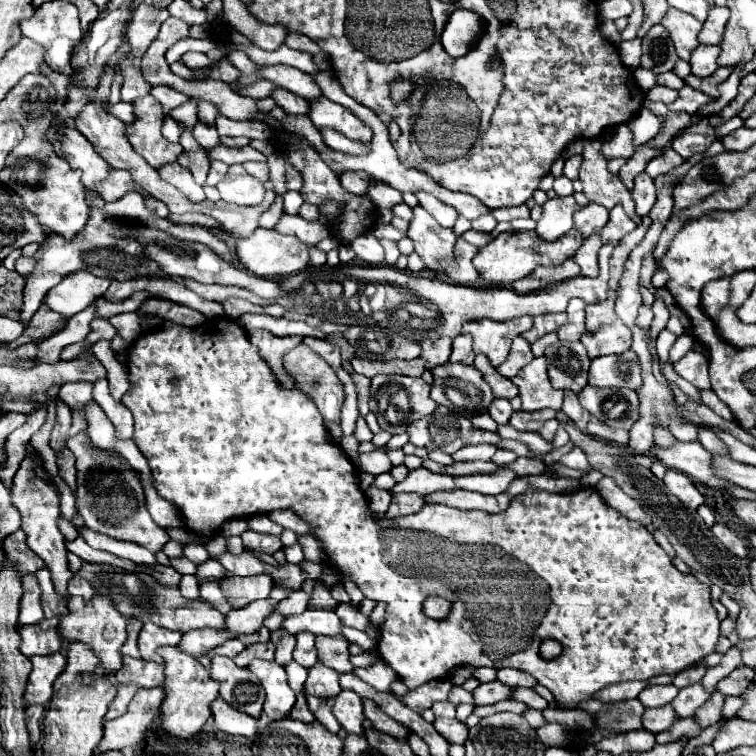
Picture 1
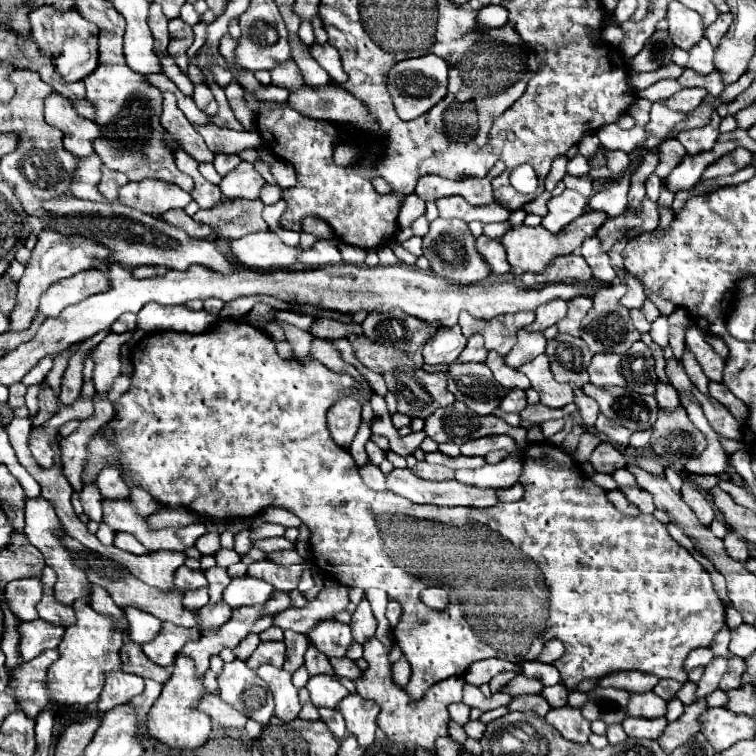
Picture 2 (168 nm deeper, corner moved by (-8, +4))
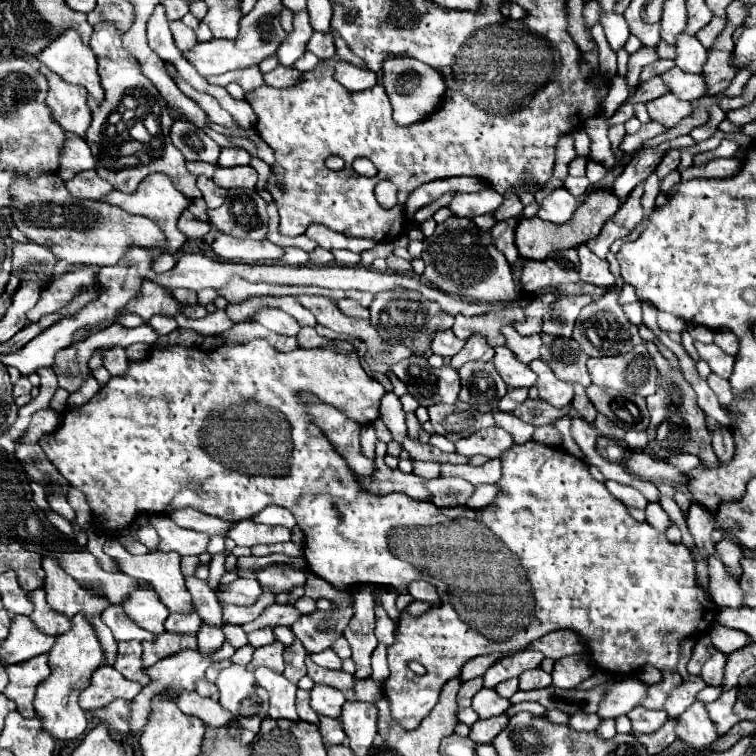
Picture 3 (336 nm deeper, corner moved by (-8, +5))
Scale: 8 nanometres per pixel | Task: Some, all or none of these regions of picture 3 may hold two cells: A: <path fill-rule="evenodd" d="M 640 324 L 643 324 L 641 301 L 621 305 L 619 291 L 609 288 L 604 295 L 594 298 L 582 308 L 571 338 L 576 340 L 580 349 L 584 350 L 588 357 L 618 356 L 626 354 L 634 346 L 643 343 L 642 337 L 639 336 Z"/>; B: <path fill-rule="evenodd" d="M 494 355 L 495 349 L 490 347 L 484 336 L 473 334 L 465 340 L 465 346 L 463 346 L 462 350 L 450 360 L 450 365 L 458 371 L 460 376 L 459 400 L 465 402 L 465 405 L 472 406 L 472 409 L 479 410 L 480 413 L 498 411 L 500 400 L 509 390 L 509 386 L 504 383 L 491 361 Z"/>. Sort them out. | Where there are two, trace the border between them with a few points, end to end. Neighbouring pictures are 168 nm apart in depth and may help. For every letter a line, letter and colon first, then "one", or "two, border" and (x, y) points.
A: two, border (623, 305), (622, 308), (625, 315), (638, 326)
B: two, border (490, 361), (468, 361), (456, 370)

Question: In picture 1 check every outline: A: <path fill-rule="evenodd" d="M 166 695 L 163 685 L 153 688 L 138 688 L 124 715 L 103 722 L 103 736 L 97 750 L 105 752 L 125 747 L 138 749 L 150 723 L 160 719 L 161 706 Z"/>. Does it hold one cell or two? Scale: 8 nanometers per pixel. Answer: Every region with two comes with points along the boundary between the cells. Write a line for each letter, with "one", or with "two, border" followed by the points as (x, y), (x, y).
A: one

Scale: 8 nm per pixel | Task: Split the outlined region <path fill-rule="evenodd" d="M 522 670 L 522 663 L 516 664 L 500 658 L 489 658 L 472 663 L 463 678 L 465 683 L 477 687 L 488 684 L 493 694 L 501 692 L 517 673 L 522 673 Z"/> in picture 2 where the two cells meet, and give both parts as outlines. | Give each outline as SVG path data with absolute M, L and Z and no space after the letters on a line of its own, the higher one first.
M489 658L472 663L468 671L463 675L463 678L465 683L480 687L481 685L488 684L495 675L507 671L522 673L522 670L522 663L516 664L500 658Z
M504 672L500 673L498 675L495 675L491 681L488 682L489 690L491 691L491 694L501 692L502 689L507 685L507 683L510 683L510 681L516 676L517 673L512 672Z

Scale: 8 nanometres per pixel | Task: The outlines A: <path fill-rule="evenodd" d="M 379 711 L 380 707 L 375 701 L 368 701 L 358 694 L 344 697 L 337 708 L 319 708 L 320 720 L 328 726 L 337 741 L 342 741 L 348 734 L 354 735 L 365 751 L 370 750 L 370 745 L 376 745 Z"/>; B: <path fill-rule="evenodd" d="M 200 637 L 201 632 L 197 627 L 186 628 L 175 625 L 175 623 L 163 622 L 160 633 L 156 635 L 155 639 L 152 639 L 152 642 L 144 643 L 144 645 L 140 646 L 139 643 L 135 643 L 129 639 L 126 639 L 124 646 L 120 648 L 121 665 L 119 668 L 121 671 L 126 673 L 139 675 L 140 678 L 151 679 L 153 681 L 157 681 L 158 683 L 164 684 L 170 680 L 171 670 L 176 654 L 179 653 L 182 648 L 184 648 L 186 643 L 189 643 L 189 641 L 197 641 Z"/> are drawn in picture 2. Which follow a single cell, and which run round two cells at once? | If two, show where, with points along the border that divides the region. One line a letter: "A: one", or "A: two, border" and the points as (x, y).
A: two, border (337, 708), (344, 721), (348, 733)
B: two, border (142, 646), (142, 651), (151, 660), (162, 666), (171, 667)

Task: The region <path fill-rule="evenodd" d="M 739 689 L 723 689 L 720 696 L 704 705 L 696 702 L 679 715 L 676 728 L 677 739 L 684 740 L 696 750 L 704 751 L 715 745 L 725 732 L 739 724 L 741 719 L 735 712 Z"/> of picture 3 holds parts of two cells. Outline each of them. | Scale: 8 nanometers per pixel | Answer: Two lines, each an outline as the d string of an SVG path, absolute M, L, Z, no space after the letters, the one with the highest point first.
M738 688L723 689L716 700L706 704L710 719L715 722L716 726L719 727L719 732L722 734L741 722L739 714L735 712L738 697Z
M696 702L679 715L676 728L677 739L684 740L696 750L704 751L715 745L723 734L719 727L710 719L709 712L703 702Z

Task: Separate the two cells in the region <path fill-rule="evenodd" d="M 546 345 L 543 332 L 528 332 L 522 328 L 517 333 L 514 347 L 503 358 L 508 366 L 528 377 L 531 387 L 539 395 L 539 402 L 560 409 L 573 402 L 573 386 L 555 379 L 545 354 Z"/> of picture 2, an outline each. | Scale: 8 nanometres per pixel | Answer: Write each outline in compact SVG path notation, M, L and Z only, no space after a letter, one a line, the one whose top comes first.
M526 328L519 329L517 341L510 352L503 357L504 362L517 370L524 363L545 354L546 345L547 340L543 332L528 332Z
M546 354L524 363L517 370L528 377L531 387L539 395L539 402L544 406L560 409L573 402L573 386L555 379Z

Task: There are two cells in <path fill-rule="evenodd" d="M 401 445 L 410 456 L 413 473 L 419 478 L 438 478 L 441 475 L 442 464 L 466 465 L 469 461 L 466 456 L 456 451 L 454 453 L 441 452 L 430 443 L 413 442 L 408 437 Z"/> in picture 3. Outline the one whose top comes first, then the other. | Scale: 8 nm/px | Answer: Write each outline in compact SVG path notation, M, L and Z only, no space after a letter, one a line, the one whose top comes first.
M405 438L404 443L401 444L403 449L408 452L411 461L426 461L430 463L442 464L454 464L454 465L466 465L468 464L468 458L456 451L454 453L441 452L435 446L431 444L422 443L420 441L413 442L412 440Z
M412 461L413 473L419 478L433 479L441 475L441 464L426 461Z

